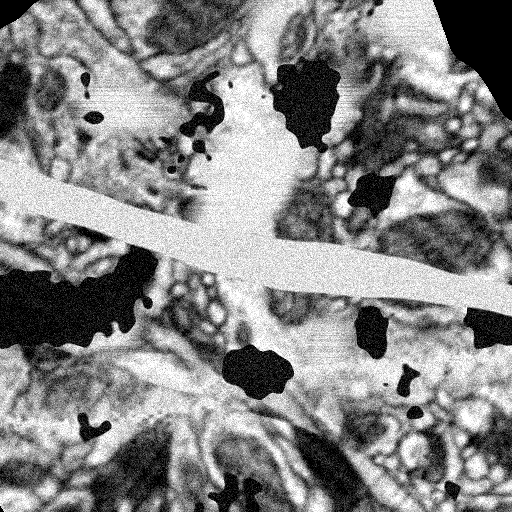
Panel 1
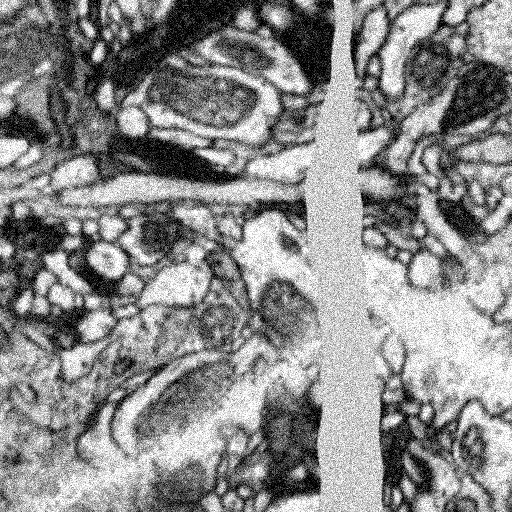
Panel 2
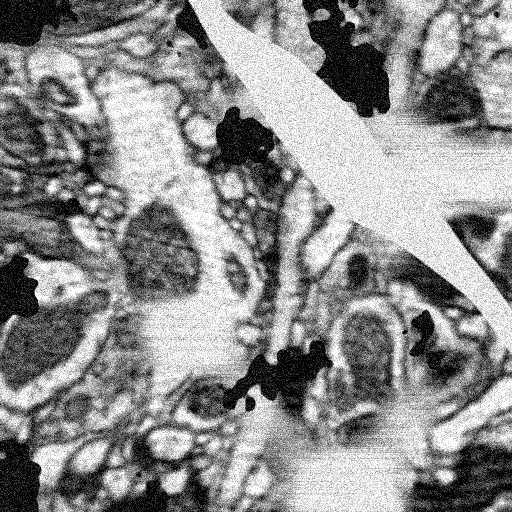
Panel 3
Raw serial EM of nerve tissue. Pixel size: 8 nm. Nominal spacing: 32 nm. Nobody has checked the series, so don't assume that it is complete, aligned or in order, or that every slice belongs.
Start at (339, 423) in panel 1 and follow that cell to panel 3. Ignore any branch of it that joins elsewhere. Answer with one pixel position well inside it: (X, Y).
(182, 252)

